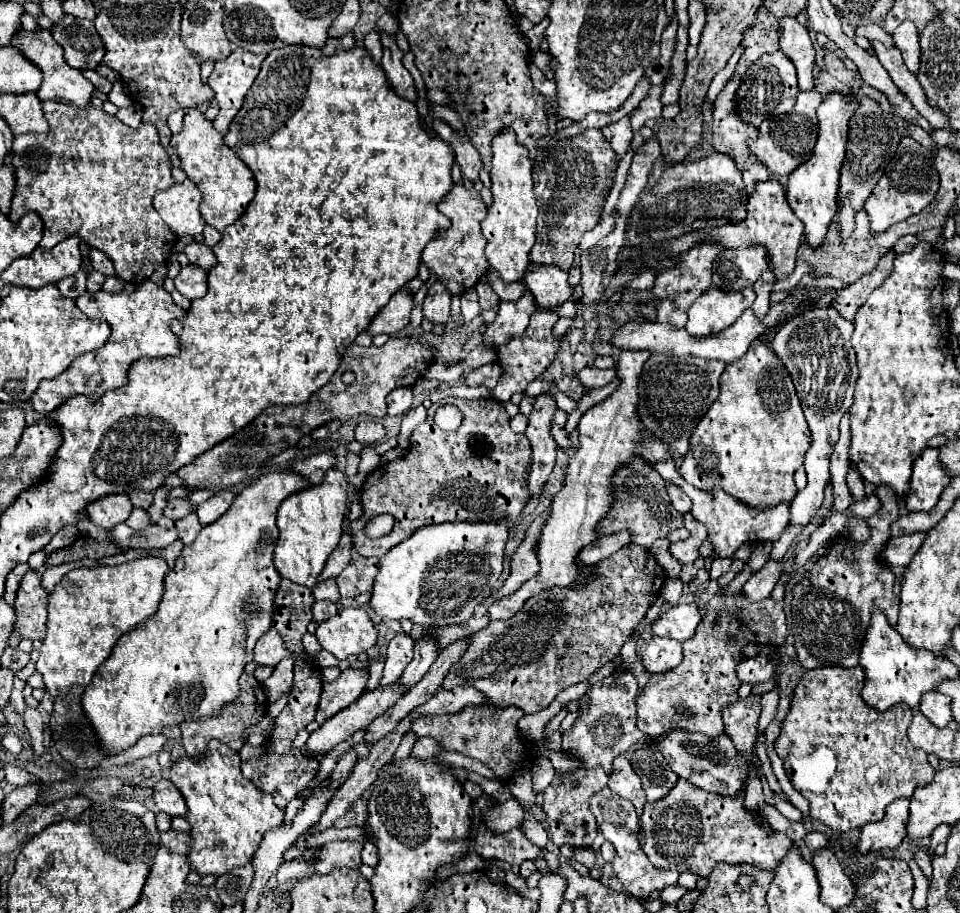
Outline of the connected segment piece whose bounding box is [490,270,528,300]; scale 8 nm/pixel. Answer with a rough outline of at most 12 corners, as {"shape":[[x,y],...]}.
{"shape":[[490,270],[490,286],[500,300],[518,300],[528,292],[524,282],[504,284]]}

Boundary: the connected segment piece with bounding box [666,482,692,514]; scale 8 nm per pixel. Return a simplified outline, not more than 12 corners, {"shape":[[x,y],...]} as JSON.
{"shape":[[666,482],[668,496],[678,512],[690,510],[690,498],[678,486]]}

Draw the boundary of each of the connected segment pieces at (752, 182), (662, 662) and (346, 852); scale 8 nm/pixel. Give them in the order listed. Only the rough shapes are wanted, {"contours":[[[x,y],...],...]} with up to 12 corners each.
{"contours":[[[752,164],[742,172],[746,190],[768,180],[768,168]],[[652,636],[640,656],[648,672],[666,672],[682,662],[682,644]],[[328,842],[314,862],[316,874],[358,868],[360,842]]]}

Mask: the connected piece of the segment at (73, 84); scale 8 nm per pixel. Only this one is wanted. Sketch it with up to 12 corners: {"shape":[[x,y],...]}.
{"shape":[[48,30],[12,46],[42,70],[38,98],[88,108],[94,84],[66,64]]}

